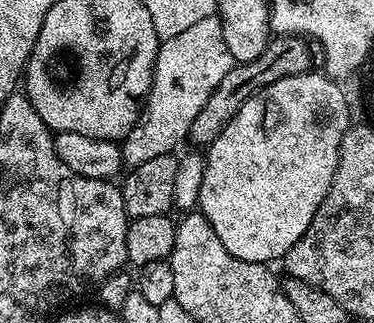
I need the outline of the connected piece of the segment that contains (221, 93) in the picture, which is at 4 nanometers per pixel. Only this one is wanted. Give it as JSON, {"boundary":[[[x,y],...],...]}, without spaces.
{"boundary":[[[277,35],[270,40],[263,55],[259,55],[259,59],[234,64],[233,69],[227,71],[227,75],[223,75],[219,87],[215,87],[215,91],[211,91],[211,99],[207,99],[207,103],[203,103],[203,111],[199,111],[199,115],[195,115],[187,138],[188,144],[193,144],[190,145],[193,147],[207,147],[221,134],[223,127],[227,127],[227,123],[231,123],[231,119],[235,119],[239,107],[243,107],[243,103],[247,103],[247,99],[254,93],[284,77],[294,77],[300,73],[310,72],[309,49],[311,50],[311,45],[308,40]]]}

